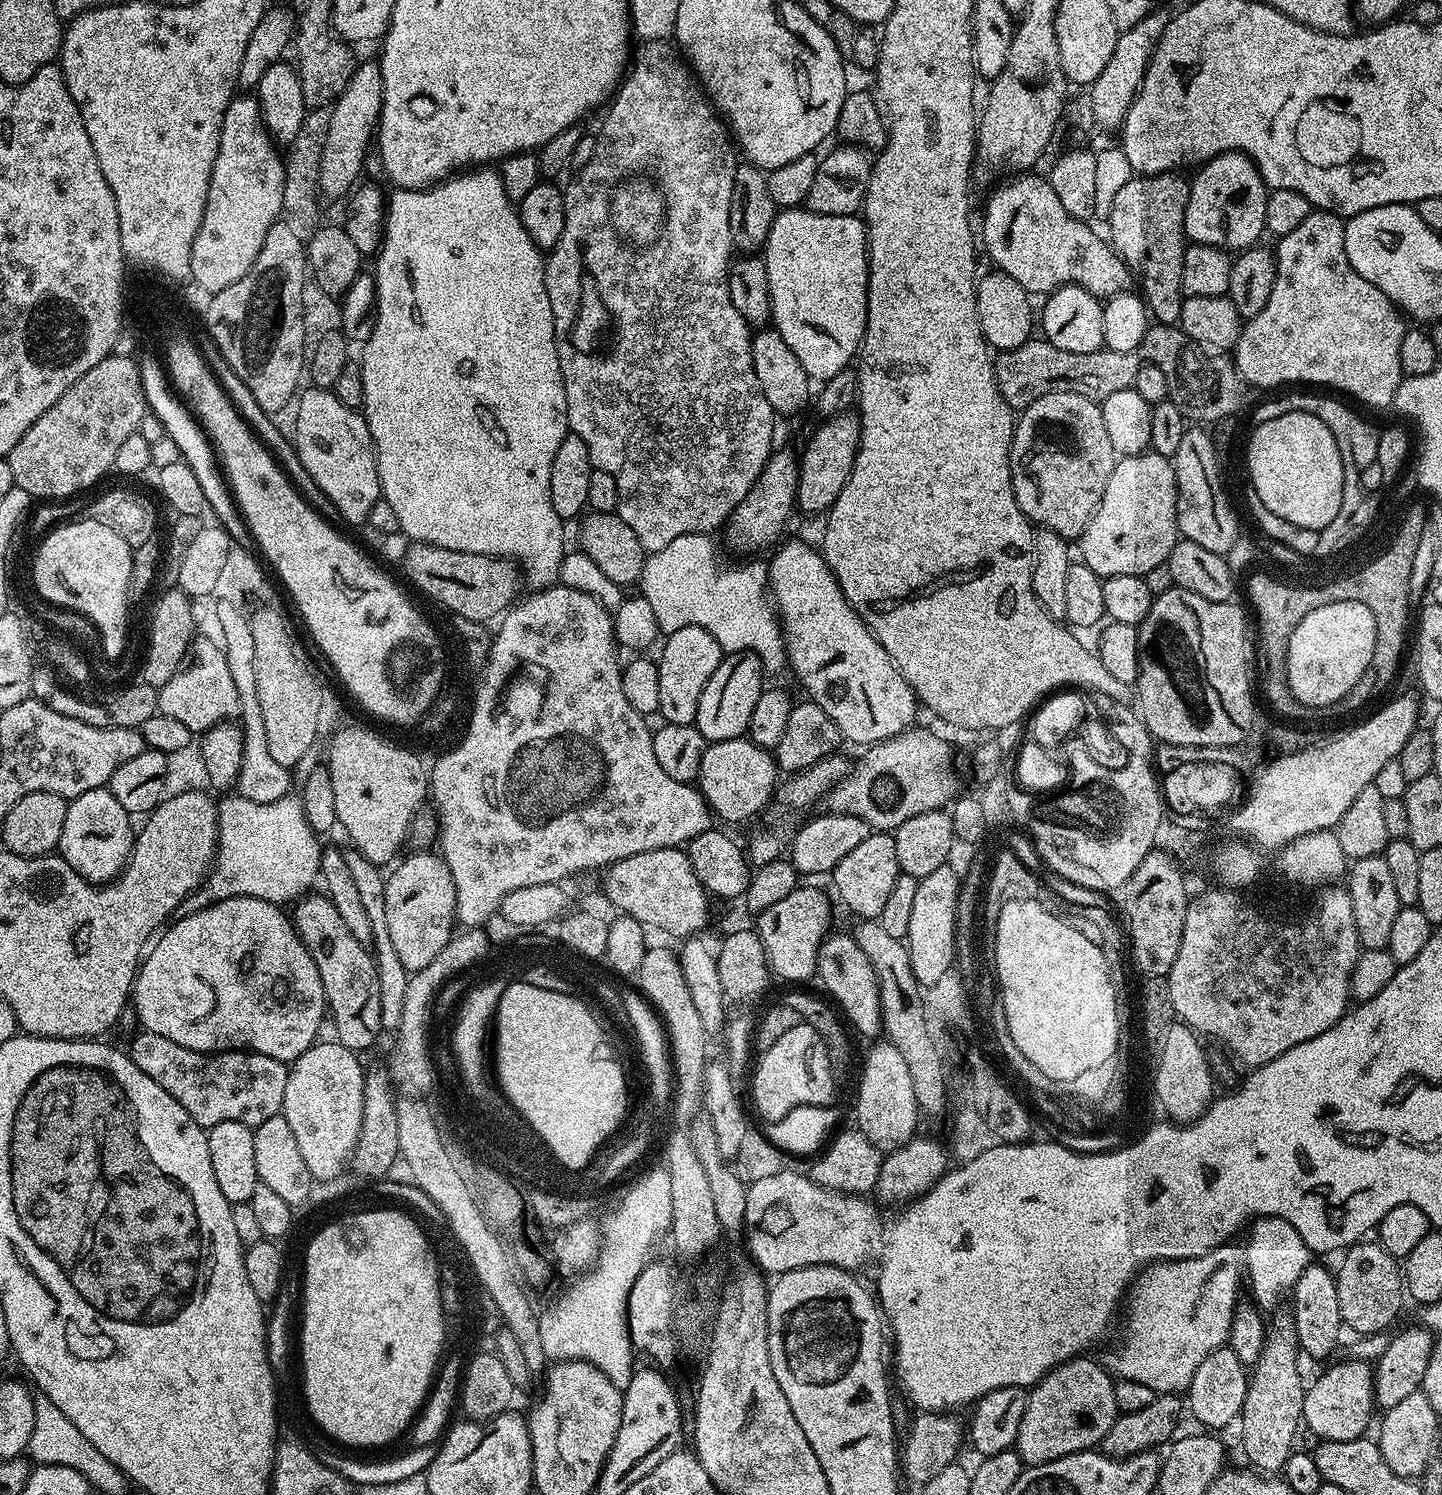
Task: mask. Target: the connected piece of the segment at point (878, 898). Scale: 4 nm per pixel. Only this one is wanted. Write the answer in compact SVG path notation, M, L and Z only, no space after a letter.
M884 830L873 831L838 866L832 869L830 879L836 883L836 892L840 900L860 920L879 921L886 902L890 899L890 890L894 890L894 882L901 875L898 854L896 853L895 835Z

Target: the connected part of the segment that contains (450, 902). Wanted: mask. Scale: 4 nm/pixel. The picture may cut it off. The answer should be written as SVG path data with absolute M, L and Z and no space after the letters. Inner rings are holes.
M416 850L413 853L413 856L405 855L391 869L393 872L387 873L384 881L386 930L390 930L394 950L409 973L422 970L422 966L434 962L442 946L452 940L458 924L456 890L454 878L450 878L450 866L446 866L444 857L435 851Z

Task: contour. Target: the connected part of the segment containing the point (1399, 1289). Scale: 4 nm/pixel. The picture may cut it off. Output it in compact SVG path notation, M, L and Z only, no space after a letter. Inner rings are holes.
M1357 1242L1343 1253L1340 1269L1335 1269L1338 1286L1338 1306L1345 1325L1356 1334L1383 1332L1400 1312L1400 1303L1406 1300L1402 1268L1397 1257L1386 1254L1378 1242Z

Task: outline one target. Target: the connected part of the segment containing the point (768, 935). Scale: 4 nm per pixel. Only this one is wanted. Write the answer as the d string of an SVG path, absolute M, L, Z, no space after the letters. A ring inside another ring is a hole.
M797 886L782 902L774 902L774 906L759 913L755 920L754 931L768 955L769 969L784 980L813 979L817 952L821 941L829 935L828 923L832 920L832 904L827 894L816 888Z

